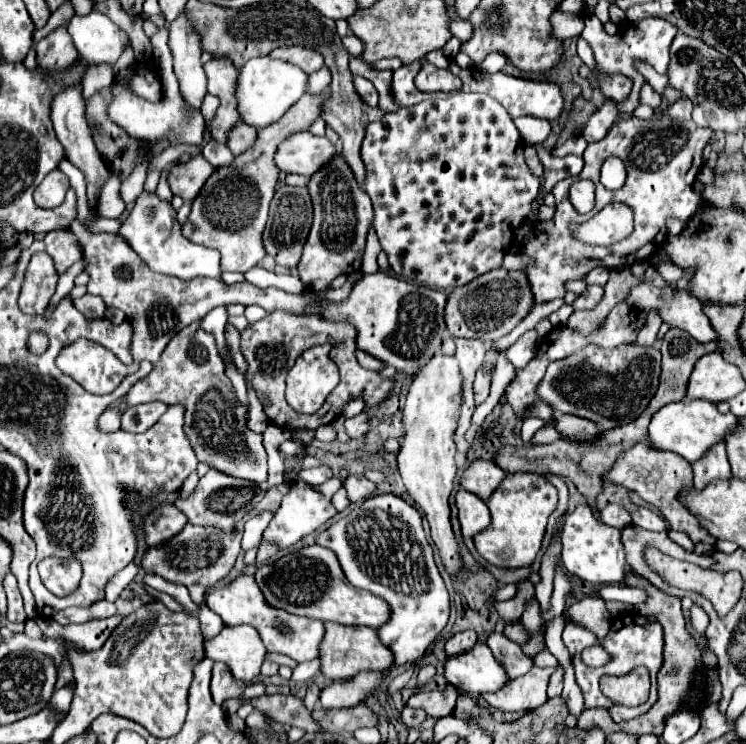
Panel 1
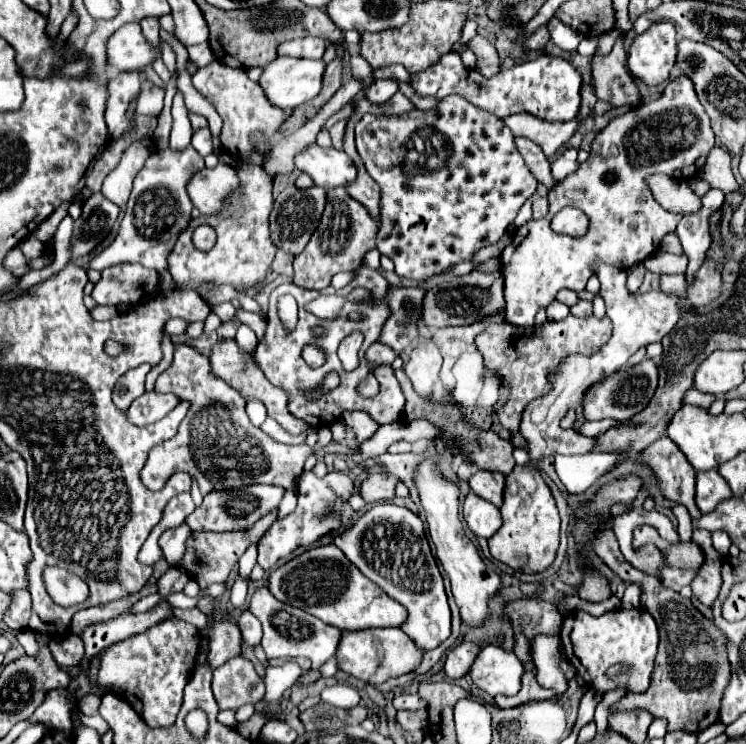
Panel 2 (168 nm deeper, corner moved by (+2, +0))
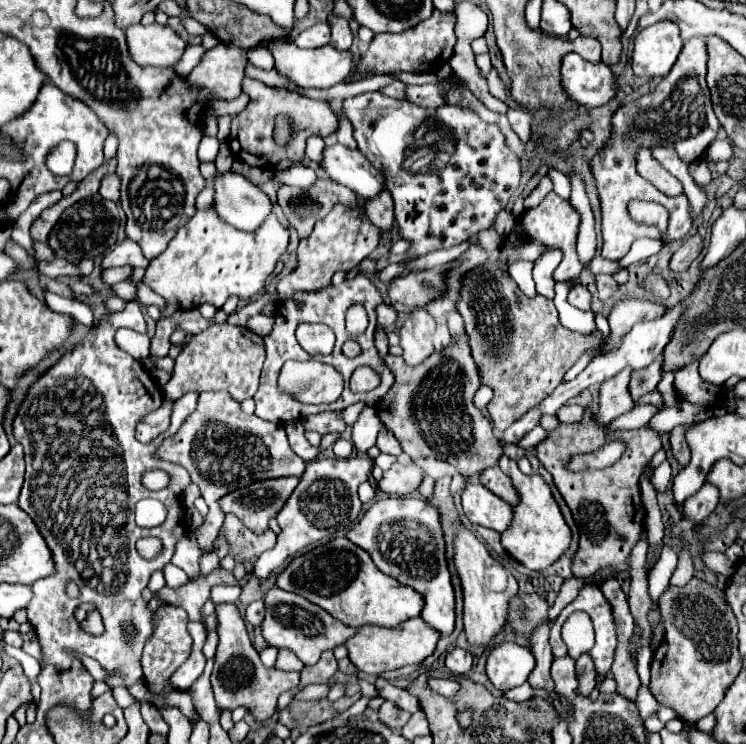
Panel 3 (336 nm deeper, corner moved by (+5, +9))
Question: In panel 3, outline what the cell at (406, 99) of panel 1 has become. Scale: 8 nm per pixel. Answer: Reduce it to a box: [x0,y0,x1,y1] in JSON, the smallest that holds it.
[560,52,616,108]

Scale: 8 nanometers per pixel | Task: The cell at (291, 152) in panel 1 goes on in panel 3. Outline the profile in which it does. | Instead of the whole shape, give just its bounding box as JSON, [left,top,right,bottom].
[318,144,384,198]

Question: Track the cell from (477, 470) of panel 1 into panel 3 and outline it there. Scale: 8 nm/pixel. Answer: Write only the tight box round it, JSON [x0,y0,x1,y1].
[478,466,518,506]

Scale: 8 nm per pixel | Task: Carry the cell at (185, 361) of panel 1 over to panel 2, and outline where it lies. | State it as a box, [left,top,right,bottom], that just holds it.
[141,345,311,495]

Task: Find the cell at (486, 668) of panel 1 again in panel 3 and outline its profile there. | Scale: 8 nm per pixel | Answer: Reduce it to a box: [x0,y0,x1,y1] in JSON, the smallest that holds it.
[486,642,534,692]

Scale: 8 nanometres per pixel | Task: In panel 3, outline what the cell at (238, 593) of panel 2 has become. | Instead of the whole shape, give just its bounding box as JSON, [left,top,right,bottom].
[244,600,264,626]

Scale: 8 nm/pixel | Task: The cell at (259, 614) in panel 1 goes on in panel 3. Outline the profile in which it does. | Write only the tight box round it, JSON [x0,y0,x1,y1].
[262,588,356,666]

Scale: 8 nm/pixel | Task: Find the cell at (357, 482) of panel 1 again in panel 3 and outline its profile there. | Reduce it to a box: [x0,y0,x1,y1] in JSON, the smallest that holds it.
[378,462,422,496]

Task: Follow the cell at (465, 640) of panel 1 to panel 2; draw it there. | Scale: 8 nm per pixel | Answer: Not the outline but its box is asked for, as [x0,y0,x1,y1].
[445,643,479,679]

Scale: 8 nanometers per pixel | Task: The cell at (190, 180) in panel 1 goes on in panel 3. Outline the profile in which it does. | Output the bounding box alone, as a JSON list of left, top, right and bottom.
[212,172,272,232]

